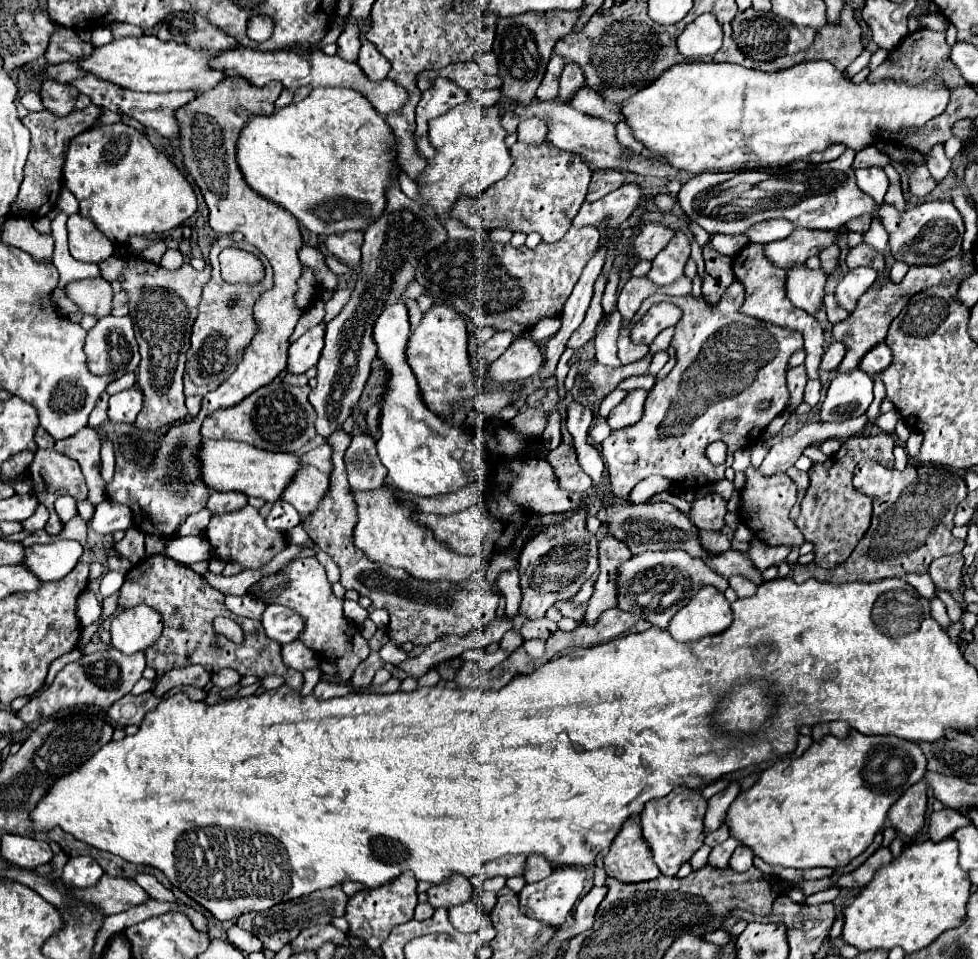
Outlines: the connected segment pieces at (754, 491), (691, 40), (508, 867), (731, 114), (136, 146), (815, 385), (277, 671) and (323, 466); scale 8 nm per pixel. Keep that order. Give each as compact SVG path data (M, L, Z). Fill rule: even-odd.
M750 466L746 470L746 484L740 490L740 506L738 506L738 518L744 526L748 526L758 540L762 540L768 546L780 546L780 544L792 544L800 546L804 544L804 538L796 524L790 520L790 510L796 504L796 484L786 472L776 472L772 476L764 476L758 468Z
M702 14L678 36L678 50L686 60L716 54L722 46L722 28L714 14Z
M506 856L506 858L498 858L494 862L488 862L484 866L484 876L486 878L494 878L494 876L522 876L524 870L524 860L526 856Z
M680 62L664 70L652 84L618 104L622 120L632 130L632 136L642 142L652 156L666 164L688 172L690 176L702 172L730 172L748 166L776 168L788 166L812 152L822 152L840 142L856 152L870 146L878 138L878 130L898 132L902 128L920 128L928 120L942 114L948 104L948 90L940 78L932 78L926 86L906 86L904 82L854 84L844 72L834 70L830 62L802 62L786 70L760 72L738 64L716 62Z
M126 124L112 134L102 132L108 132L108 128L96 126L70 140L64 186L78 200L80 214L90 218L110 242L118 246L132 234L152 236L168 232L196 212L192 186L168 156L154 150L144 134Z
M814 380L814 382L808 382L804 391L804 401L811 407L816 406L820 400L820 382Z
M150 556L142 560L138 566L134 566L128 574L126 580L120 588L120 598L118 606L120 608L132 608L136 604L146 604L154 610L160 612L162 616L162 634L160 638L144 650L146 662L150 668L158 672L158 676L166 674L172 668L184 668L192 664L204 666L210 674L222 670L222 668L232 668L240 676L282 676L290 684L298 686L298 672L296 674L284 674L282 668L282 658L280 658L280 644L276 644L272 638L266 636L260 620L248 620L234 616L226 606L224 606L224 594L218 592L216 588L208 586L208 582L186 568L180 562L174 562L168 556ZM216 616L228 616L236 620L242 630L244 630L244 642L234 644L224 636L218 636L212 630L212 620Z
M318 446L318 448L314 448L314 450L310 450L310 452L306 452L304 456L300 456L300 460L304 462L304 464L312 464L312 466L316 466L316 468L320 468L322 472L330 472L330 446Z

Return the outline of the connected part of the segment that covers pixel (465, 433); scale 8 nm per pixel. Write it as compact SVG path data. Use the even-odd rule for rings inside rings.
M404 302L388 306L374 324L374 342L378 346L378 358L390 370L388 392L382 398L382 416L380 416L380 440L378 456L388 470L388 480L402 492L414 496L444 496L464 488L474 482L476 476L488 472L488 450L482 448L474 430L464 430L452 424L446 424L436 414L432 414L426 404L418 398L418 382L406 362L406 342L410 336L408 310ZM478 466L478 470L476 470Z

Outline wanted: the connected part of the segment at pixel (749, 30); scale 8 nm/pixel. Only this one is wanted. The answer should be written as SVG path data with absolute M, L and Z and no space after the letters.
M752 8L738 12L732 20L732 28L734 28L732 38L738 44L738 48L754 60L774 60L778 56L806 50L814 42L814 34L816 34L814 28L800 28L784 18L774 16L772 12L756 12Z

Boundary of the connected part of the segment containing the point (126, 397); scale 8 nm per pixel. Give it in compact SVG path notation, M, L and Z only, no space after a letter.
M130 388L124 392L118 392L110 396L110 408L108 408L108 418L112 422L126 422L132 424L142 410L144 396L138 388Z

